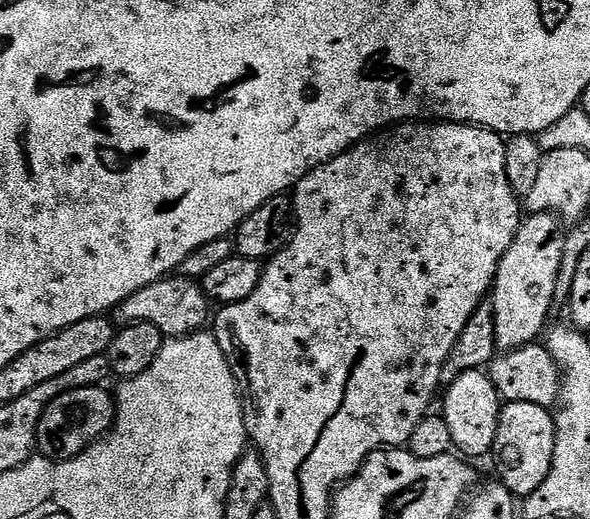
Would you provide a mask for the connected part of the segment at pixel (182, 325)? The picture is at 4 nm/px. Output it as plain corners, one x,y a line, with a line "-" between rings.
235,256
225,260
222,264
212,268
210,272
200,278
202,290
197,286
197,281
183,276
167,276
158,282
153,282
148,288
144,288
138,294
133,294
127,302
119,304
116,318
119,323
133,324
147,322
158,326
162,335
166,338
186,338
189,334
199,333
202,326
211,317
210,306
206,303
206,294
212,301
222,306
230,306
240,300
248,300
252,292
262,279
264,266
257,258
244,258

